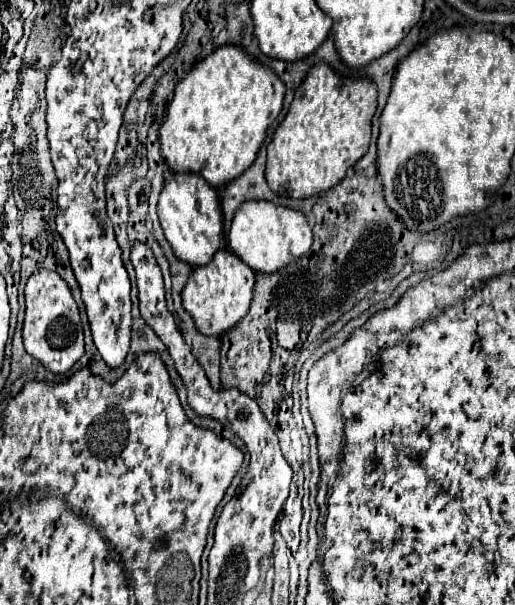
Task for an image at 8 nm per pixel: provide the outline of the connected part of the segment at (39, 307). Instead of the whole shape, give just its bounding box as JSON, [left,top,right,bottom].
[23,269,83,375]

